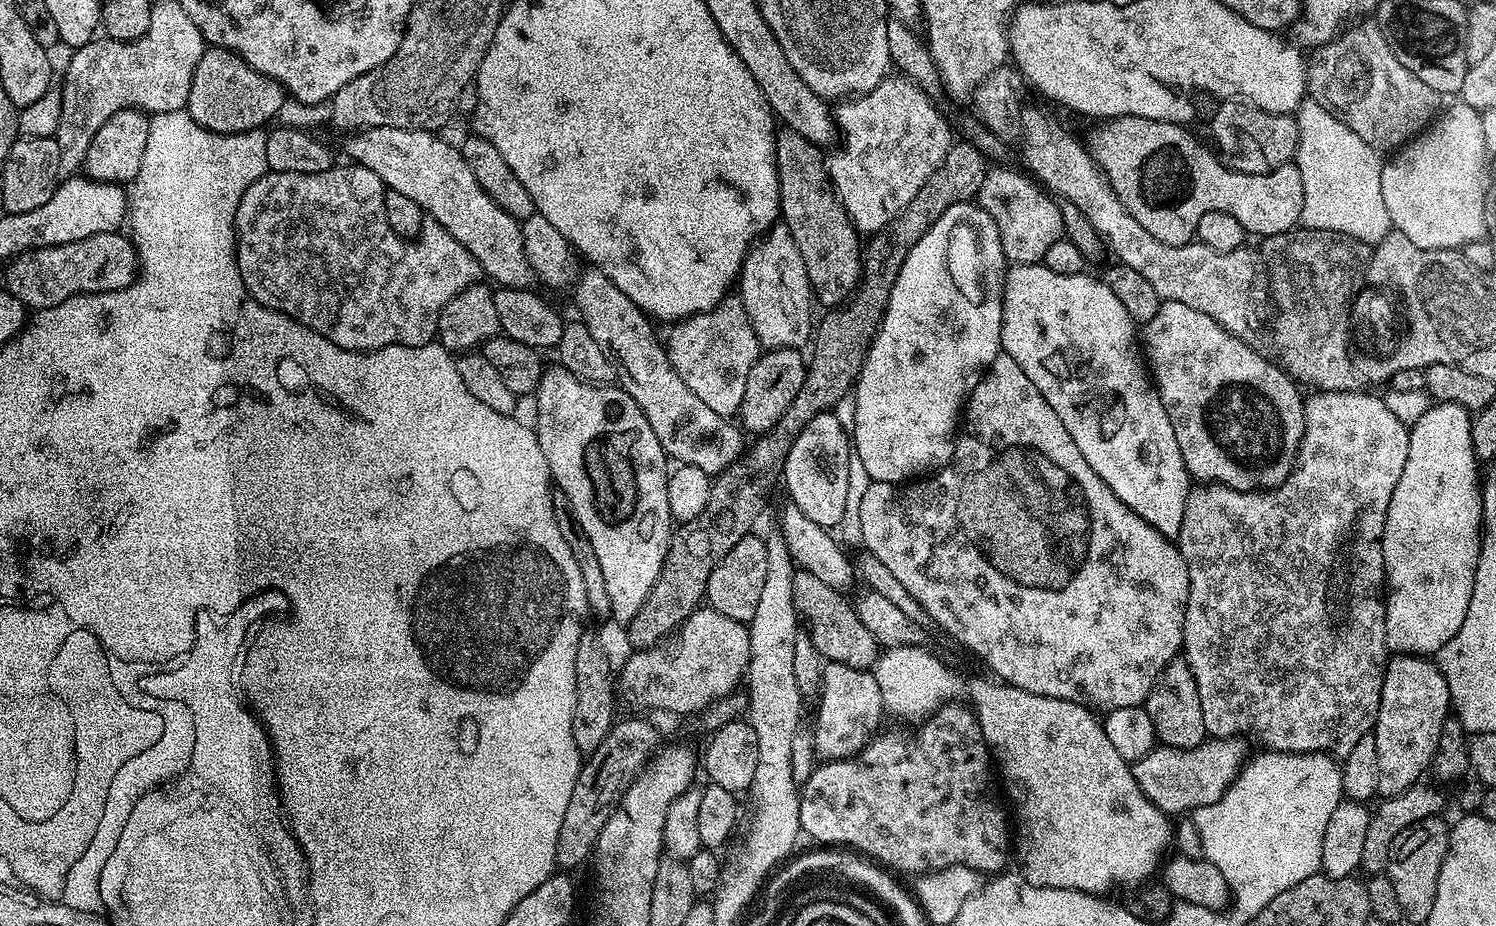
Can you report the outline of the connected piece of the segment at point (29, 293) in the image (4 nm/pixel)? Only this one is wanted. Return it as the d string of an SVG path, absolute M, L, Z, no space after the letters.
M119 230L23 252L7 265L6 270L8 291L29 309L39 310L53 308L84 292L113 292L130 286L138 275L138 257L135 244Z

